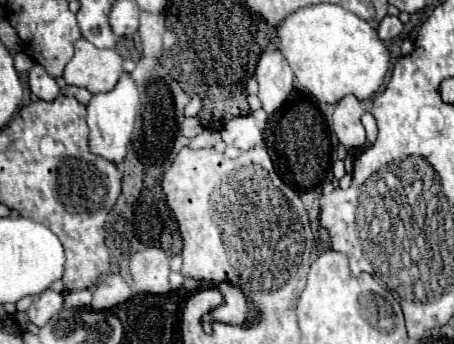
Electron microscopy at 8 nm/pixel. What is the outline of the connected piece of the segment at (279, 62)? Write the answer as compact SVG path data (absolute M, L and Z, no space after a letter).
M269 48L261 54L255 78L259 82L259 100L263 102L263 110L273 114L285 104L293 90L293 70L279 50Z

